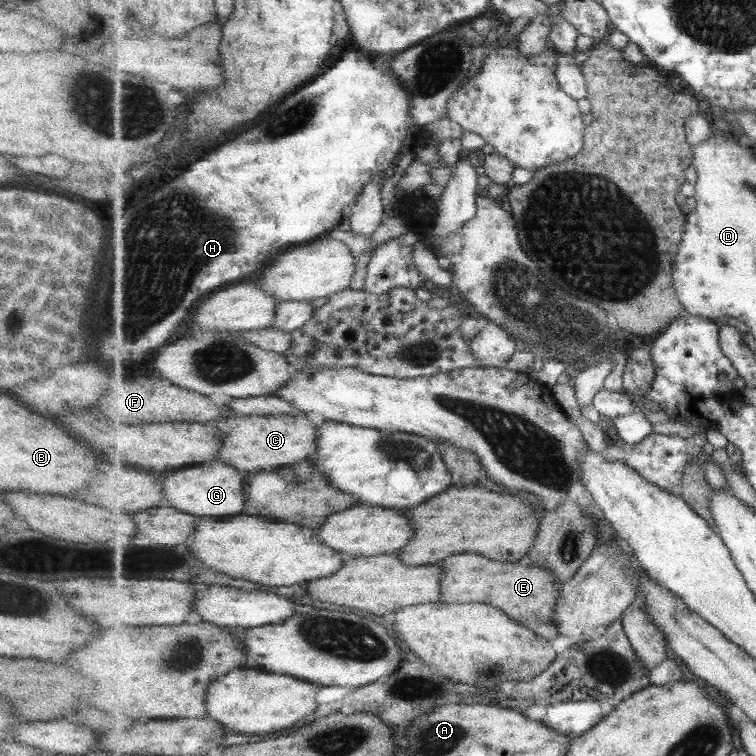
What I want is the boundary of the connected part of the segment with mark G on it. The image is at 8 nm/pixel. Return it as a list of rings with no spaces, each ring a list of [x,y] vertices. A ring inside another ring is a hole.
[[[211,461],[162,475],[166,505],[198,517],[233,516],[245,508],[246,474],[227,463]]]

